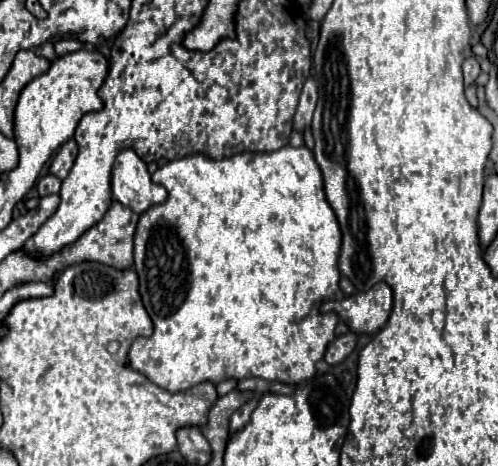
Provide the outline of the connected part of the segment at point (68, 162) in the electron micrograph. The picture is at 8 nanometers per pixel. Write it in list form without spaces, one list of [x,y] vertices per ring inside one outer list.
[[[74,139],[66,141],[66,143],[58,149],[56,157],[52,159],[50,173],[54,173],[54,175],[56,175],[56,177],[60,177],[60,179],[66,179],[68,171],[70,171],[70,169],[72,169],[72,165],[74,165],[76,155],[78,155],[78,145],[76,145],[76,141],[74,141]]]

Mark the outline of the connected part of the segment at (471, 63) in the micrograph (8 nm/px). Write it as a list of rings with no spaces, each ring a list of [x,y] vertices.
[[[474,55],[468,57],[468,59],[464,61],[462,69],[464,69],[464,85],[468,87],[468,85],[472,85],[472,83],[476,81],[476,77],[478,77],[478,73],[480,73],[480,65],[478,65],[476,57],[474,57]]]

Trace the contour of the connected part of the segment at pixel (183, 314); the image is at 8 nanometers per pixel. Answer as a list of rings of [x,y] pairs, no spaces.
[[[284,145],[278,151],[270,153],[236,153],[224,159],[210,159],[206,153],[192,153],[176,161],[168,161],[152,175],[154,183],[160,183],[168,191],[168,199],[164,205],[150,207],[140,215],[136,237],[134,237],[134,265],[140,277],[140,295],[144,307],[154,321],[154,333],[148,339],[136,339],[130,347],[130,365],[144,373],[158,387],[178,393],[188,391],[190,387],[212,381],[220,383],[224,379],[246,379],[246,377],[262,377],[268,381],[282,383],[304,383],[316,375],[316,363],[324,357],[328,343],[334,339],[334,327],[339,318],[336,313],[320,313],[320,305],[328,299],[334,299],[340,289],[340,271],[338,271],[338,253],[342,245],[342,233],[338,227],[338,219],[330,203],[326,201],[322,171],[314,159],[314,153],[302,145],[292,147]]]

